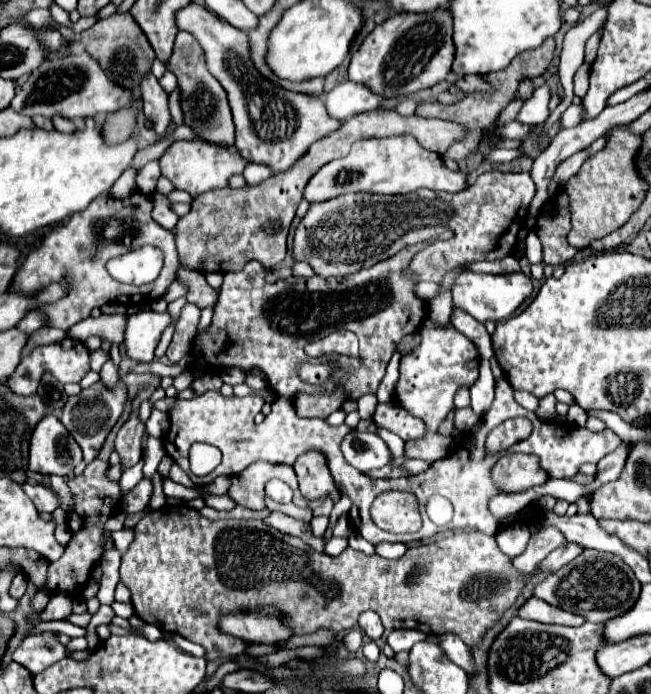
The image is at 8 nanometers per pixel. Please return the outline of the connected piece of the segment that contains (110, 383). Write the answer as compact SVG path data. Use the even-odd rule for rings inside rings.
M107 361L103 365L103 369L101 369L101 383L105 385L105 389L115 389L117 381L119 381L119 375L117 375L117 371L113 367L113 361Z

